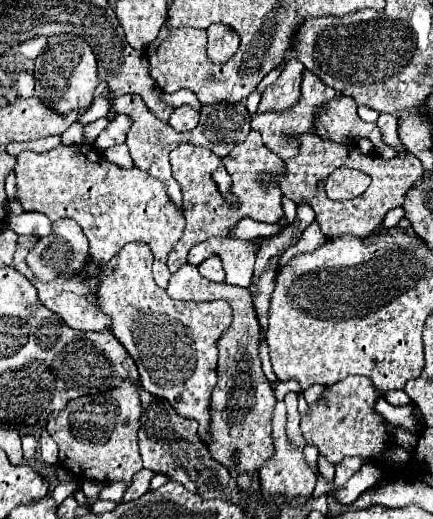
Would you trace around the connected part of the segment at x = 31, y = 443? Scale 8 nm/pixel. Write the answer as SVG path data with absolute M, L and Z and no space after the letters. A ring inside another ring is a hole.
M34 435L22 437L22 451L24 451L24 459L34 459L38 451L38 439Z

